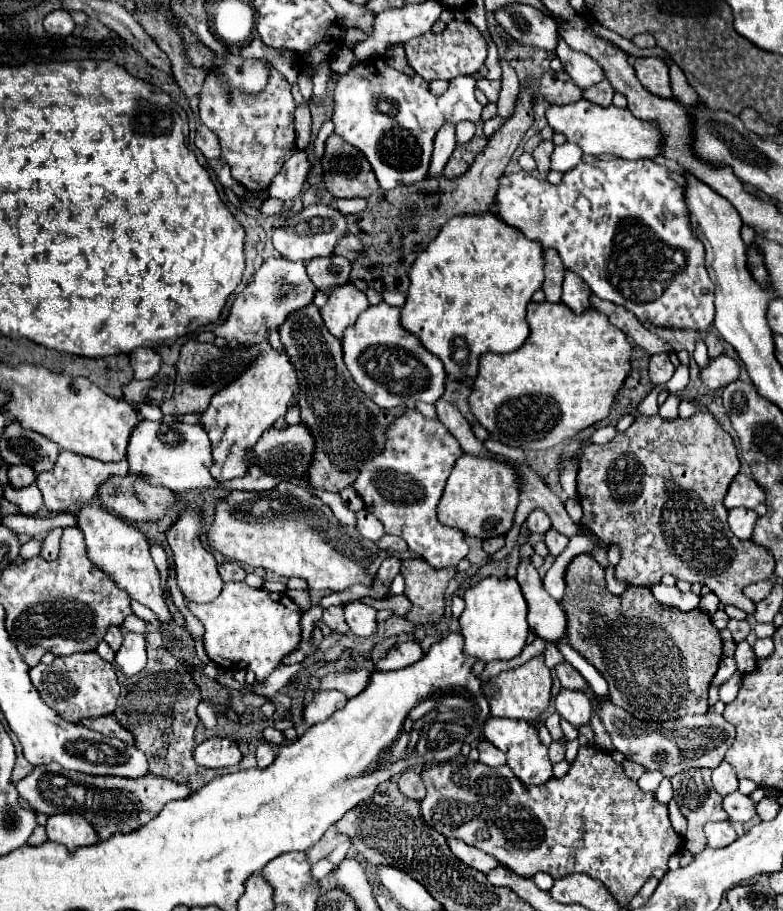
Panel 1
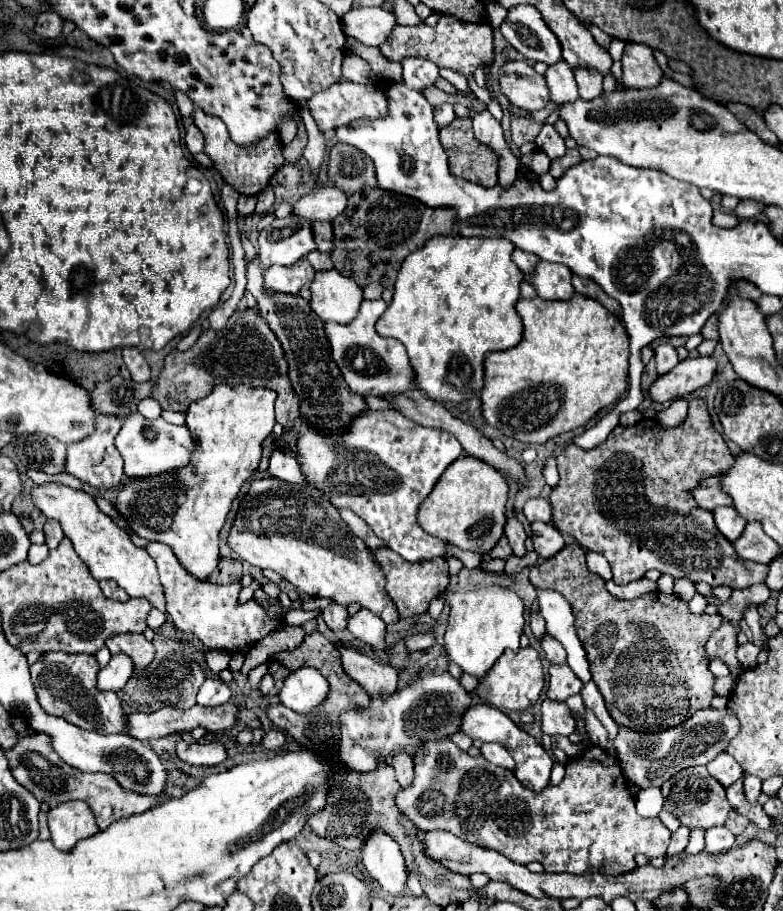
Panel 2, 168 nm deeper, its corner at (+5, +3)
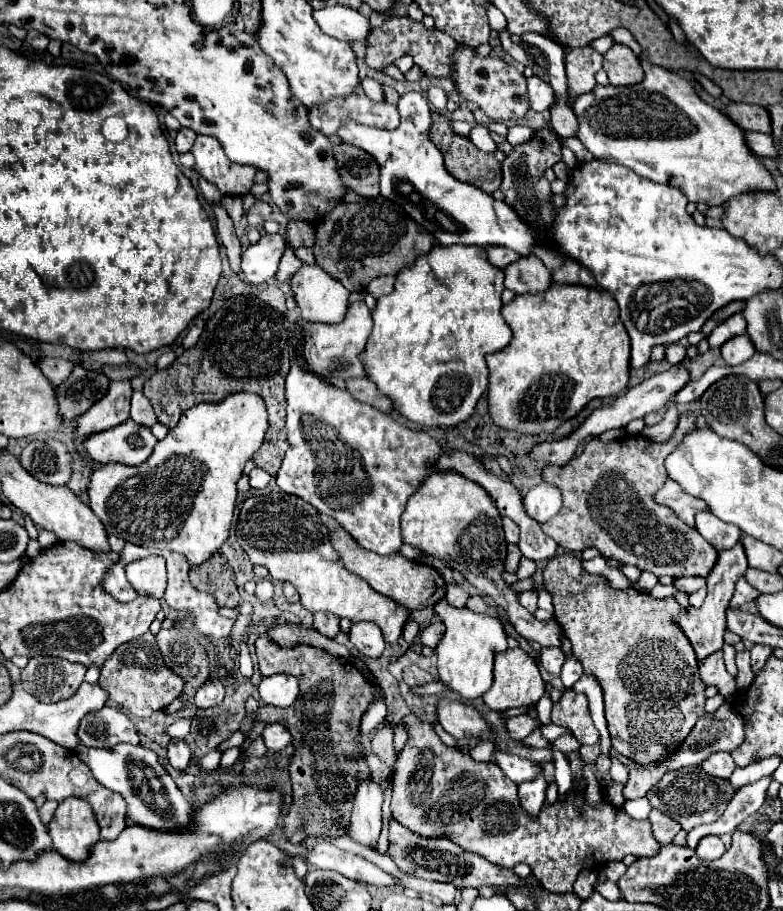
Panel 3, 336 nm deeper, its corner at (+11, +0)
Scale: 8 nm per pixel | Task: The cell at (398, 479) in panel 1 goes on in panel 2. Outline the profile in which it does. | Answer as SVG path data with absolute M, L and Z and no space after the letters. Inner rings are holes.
M398 410L364 412L344 436L322 436L306 422L298 434L298 464L306 480L320 488L336 508L350 508L408 562L446 556L446 540L426 534L416 516L442 472L464 452L452 434L424 428Z

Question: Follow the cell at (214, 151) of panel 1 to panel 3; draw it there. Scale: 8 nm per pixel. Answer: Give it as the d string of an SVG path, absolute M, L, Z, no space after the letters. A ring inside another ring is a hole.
M180 129L178 135L176 135L176 151L178 153L188 153L192 149L192 145L194 145L194 139L196 139L194 131Z

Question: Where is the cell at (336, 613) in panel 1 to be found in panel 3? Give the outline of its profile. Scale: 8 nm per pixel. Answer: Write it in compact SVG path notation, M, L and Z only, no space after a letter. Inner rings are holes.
M314 613L314 629L316 629L320 635L324 635L324 637L334 639L334 637L340 633L338 621L340 621L340 619L336 619L336 615Z

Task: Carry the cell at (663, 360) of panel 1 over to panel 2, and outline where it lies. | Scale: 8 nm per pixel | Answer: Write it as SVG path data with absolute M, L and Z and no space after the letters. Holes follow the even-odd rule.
M662 344L662 346L654 348L654 362L656 362L656 372L660 376L666 374L666 372L670 372L678 364L676 348L672 348L670 344Z

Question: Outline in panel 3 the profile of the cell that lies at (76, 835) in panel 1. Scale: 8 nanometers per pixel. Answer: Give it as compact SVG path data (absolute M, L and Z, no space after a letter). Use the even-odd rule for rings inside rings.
M68 797L58 805L48 831L54 849L70 861L84 861L90 847L100 839L100 827L90 803L78 797Z

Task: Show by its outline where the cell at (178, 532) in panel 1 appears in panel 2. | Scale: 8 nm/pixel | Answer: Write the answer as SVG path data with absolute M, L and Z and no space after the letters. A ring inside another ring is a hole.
M216 386L206 398L190 404L186 410L186 426L190 428L196 450L190 468L170 472L166 476L150 476L150 480L130 480L120 488L116 498L116 508L128 524L128 530L154 542L168 544L188 574L198 580L208 580L218 564L218 532L224 526L226 514L232 500L236 498L240 486L254 474L262 458L262 440L274 428L274 402L276 392L270 388L252 386Z

